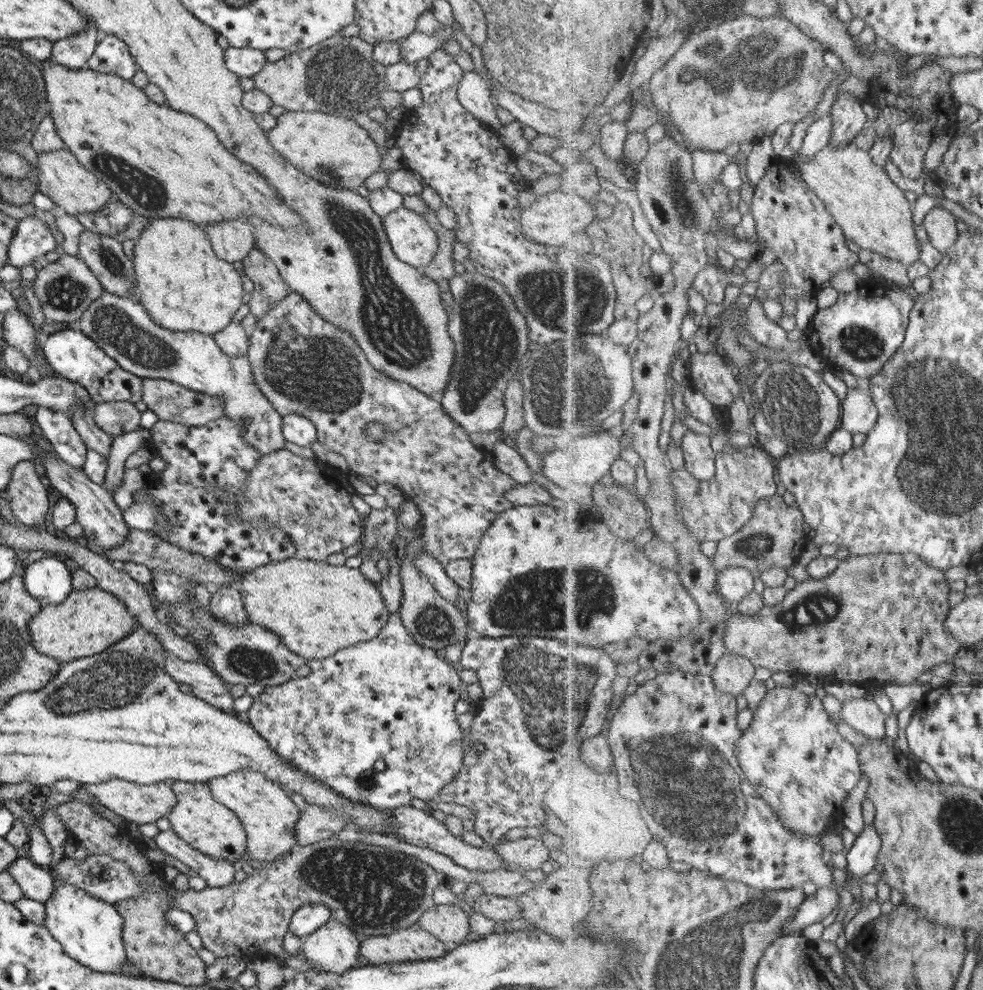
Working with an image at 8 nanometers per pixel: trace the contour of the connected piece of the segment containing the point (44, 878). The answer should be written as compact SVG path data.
M17 856L6 872L19 884L24 898L41 903L49 900L53 892L53 878L48 872L33 864L28 857Z

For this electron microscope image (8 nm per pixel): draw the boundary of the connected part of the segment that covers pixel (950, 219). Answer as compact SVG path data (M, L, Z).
M935 204L926 214L923 227L930 239L929 242L942 254L960 238L960 233L957 232L957 218L939 204Z

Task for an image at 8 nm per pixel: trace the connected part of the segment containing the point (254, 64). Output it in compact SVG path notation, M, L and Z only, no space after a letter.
M228 47L223 52L223 60L229 72L238 77L246 76L252 78L268 63L263 51L253 48Z

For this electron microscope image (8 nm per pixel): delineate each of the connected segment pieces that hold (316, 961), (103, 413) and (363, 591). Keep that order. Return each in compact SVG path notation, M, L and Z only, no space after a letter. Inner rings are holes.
M330 918L326 924L305 936L300 944L305 957L304 970L341 974L357 966L359 937L341 923Z
M129 402L95 403L92 420L97 428L109 437L137 431L140 428L140 412Z
M295 556L271 561L250 570L242 577L238 591L248 622L258 624L276 634L289 652L308 660L319 660L336 650L375 638L388 617L378 587L361 575L356 568L329 565L323 561L310 561Z

